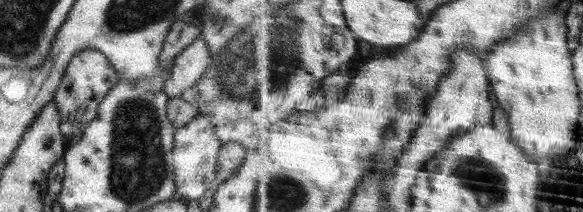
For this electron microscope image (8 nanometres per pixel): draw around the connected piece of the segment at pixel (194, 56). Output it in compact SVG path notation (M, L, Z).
M199 36L190 46L175 56L173 67L169 72L170 76L164 82L164 92L169 97L180 97L206 73L212 61L212 56L208 54L207 43Z

